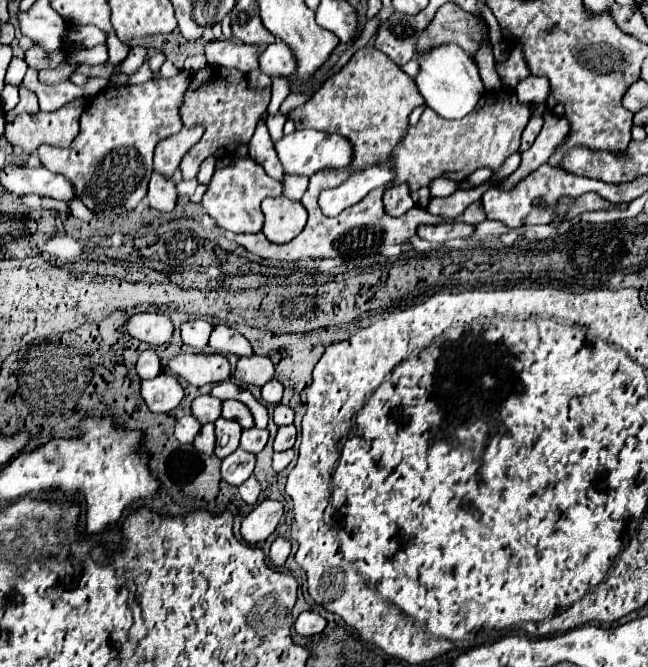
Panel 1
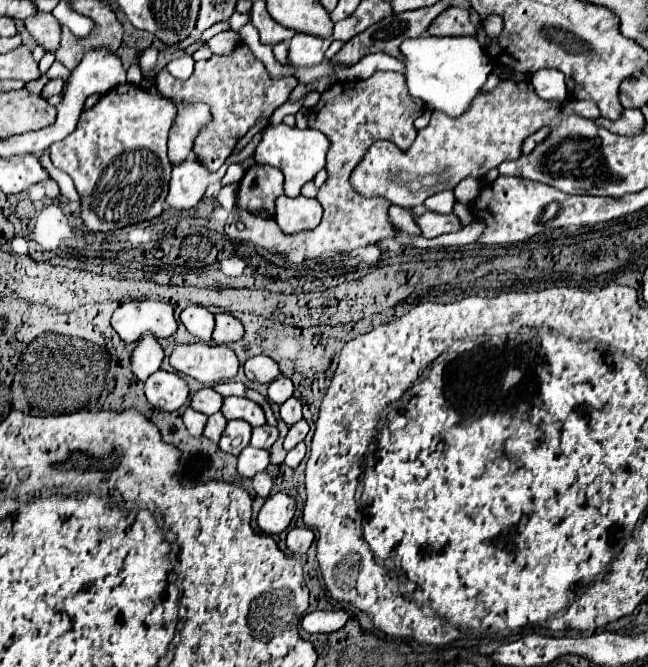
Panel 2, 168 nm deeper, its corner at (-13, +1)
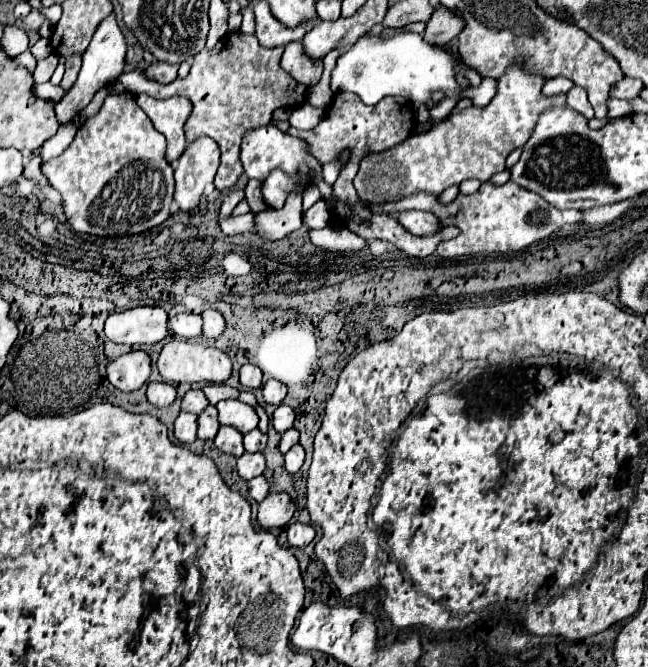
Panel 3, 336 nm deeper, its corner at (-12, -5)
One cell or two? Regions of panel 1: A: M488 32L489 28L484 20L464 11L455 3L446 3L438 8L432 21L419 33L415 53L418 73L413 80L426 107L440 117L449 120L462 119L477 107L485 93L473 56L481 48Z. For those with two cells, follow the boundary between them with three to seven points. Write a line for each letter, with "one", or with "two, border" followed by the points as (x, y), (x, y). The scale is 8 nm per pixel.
A: two, border (416, 52), (423, 52), (433, 46), (453, 42), (472, 56)

